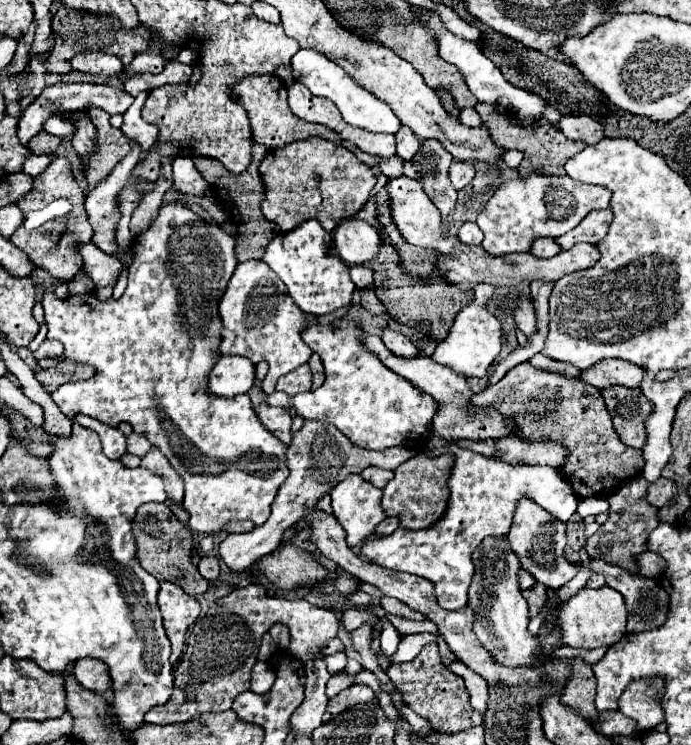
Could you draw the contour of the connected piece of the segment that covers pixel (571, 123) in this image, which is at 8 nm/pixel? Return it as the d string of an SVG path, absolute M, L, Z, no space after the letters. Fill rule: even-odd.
M564 115L560 121L560 131L568 139L582 141L586 145L594 145L604 139L602 125L588 115Z

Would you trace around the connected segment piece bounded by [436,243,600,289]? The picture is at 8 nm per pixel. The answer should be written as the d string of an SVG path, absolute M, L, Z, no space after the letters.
M580 243L574 245L568 251L560 251L556 257L550 259L538 259L530 253L510 253L510 255L502 255L502 257L492 257L488 255L482 247L476 245L458 245L454 255L450 259L444 259L442 255L436 257L436 267L440 269L440 275L450 281L460 285L462 289L470 289L470 283L492 283L492 285L518 285L522 281L552 281L556 283L560 277L574 273L574 271L582 271L592 267L598 261L598 247L592 243Z

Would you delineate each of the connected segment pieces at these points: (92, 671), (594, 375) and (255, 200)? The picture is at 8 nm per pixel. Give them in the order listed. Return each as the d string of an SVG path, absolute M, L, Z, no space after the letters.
M80 659L74 663L74 677L78 683L90 691L104 693L110 689L110 675L106 671L106 663L98 659Z
M606 359L606 361L582 371L580 377L582 377L582 381L586 381L598 389L606 389L606 387L614 387L614 385L640 387L642 379L646 377L646 371L642 371L642 367L632 365L628 361Z
M194 157L194 165L204 175L204 179L214 187L216 199L220 199L222 209L226 211L228 219L238 229L238 237L236 237L236 257L238 257L238 261L260 259L266 245L280 233L280 227L270 223L262 215L260 205L262 205L262 199L264 199L264 183L260 179L260 173L258 173L256 165L250 165L246 171L242 171L238 175L228 173L228 169L220 161L210 159L210 157Z

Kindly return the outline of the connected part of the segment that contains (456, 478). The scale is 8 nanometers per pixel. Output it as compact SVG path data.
M450 443L446 449L454 455L454 465L448 477L450 501L442 519L428 529L412 531L399 527L391 535L366 539L360 553L380 567L414 573L434 581L440 607L454 611L466 605L466 591L474 577L472 551L482 543L484 537L509 533L514 505L520 497L526 495L534 499L560 521L568 521L576 513L579 499L572 495L574 491L570 491L570 485L554 467L512 465L502 459L484 457L464 449L458 443Z

